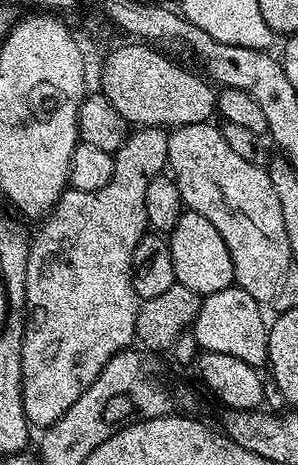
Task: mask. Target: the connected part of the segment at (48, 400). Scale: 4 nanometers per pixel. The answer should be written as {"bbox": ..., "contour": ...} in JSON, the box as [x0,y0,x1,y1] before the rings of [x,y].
{"bbox":[20,127,169,429],"contour":[[[142,127],[133,130],[124,144],[114,152],[114,173],[110,177],[110,181],[106,185],[102,185],[102,189],[97,191],[65,189],[60,194],[59,201],[52,206],[51,211],[43,216],[42,222],[39,224],[39,226],[41,225],[40,232],[37,235],[35,233],[31,240],[32,248],[26,261],[26,285],[24,286],[26,322],[24,324],[22,353],[20,354],[22,359],[22,385],[20,388],[24,402],[24,416],[28,418],[29,424],[33,428],[43,429],[54,425],[54,421],[58,421],[58,417],[62,417],[62,413],[66,413],[66,409],[70,409],[70,405],[74,405],[74,401],[78,401],[78,397],[82,397],[82,393],[86,393],[86,389],[90,389],[90,385],[96,380],[98,373],[102,373],[102,369],[108,364],[110,357],[114,357],[119,351],[129,350],[133,346],[136,339],[138,300],[132,284],[132,258],[138,241],[142,241],[148,227],[146,221],[146,188],[150,186],[150,181],[154,176],[161,174],[168,167],[168,137],[169,132],[163,127]]]}

